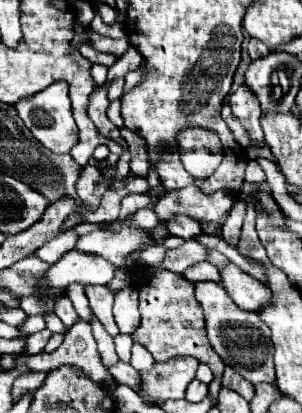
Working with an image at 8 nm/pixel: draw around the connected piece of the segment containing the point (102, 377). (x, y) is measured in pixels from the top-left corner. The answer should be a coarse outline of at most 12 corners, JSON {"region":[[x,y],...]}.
{"region":[[77,320],[55,352],[19,356],[17,364],[49,372],[77,364],[101,386],[111,384],[91,324]]}

